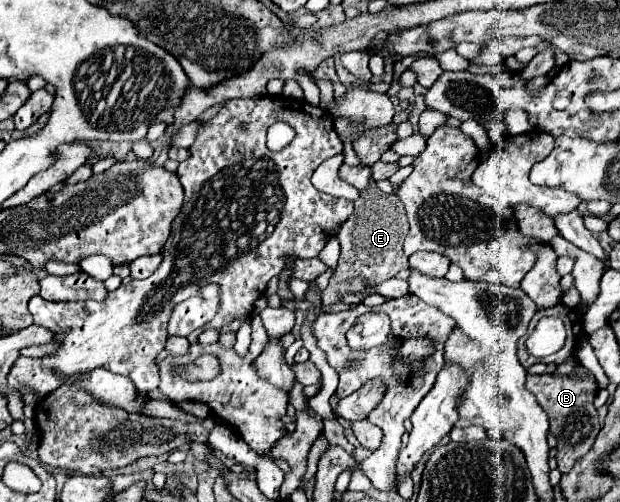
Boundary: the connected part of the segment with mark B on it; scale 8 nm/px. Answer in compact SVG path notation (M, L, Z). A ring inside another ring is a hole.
M527 374L525 382L527 390L531 390L537 396L539 406L549 416L549 432L557 438L557 468L561 474L569 472L573 464L585 456L601 426L597 420L597 410L593 406L593 398L597 394L597 382L593 378L579 378L579 376L559 376L559 374Z

